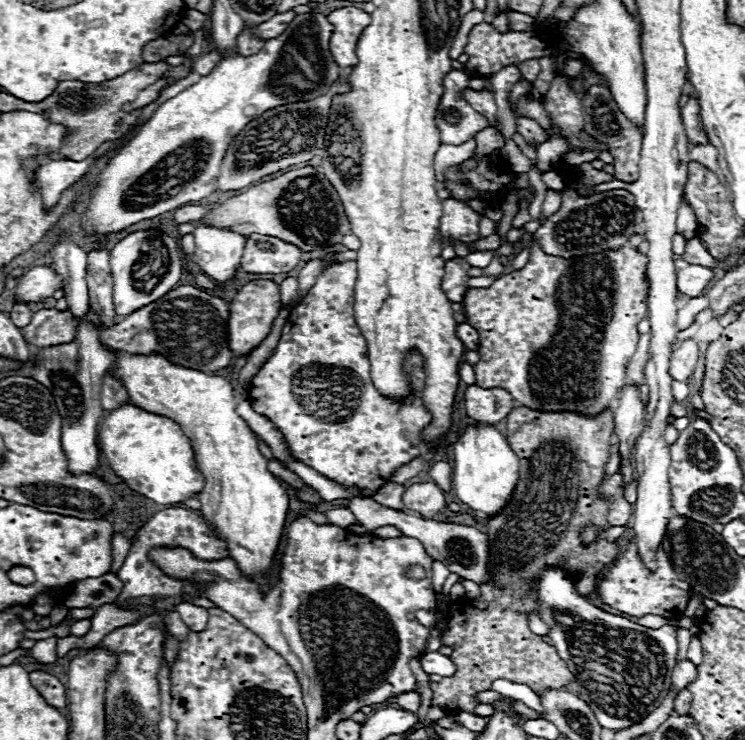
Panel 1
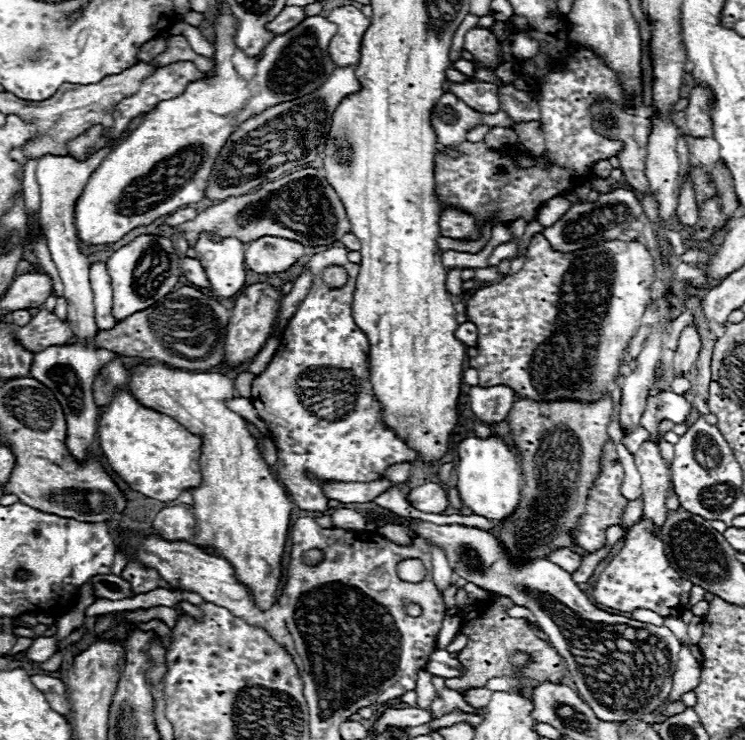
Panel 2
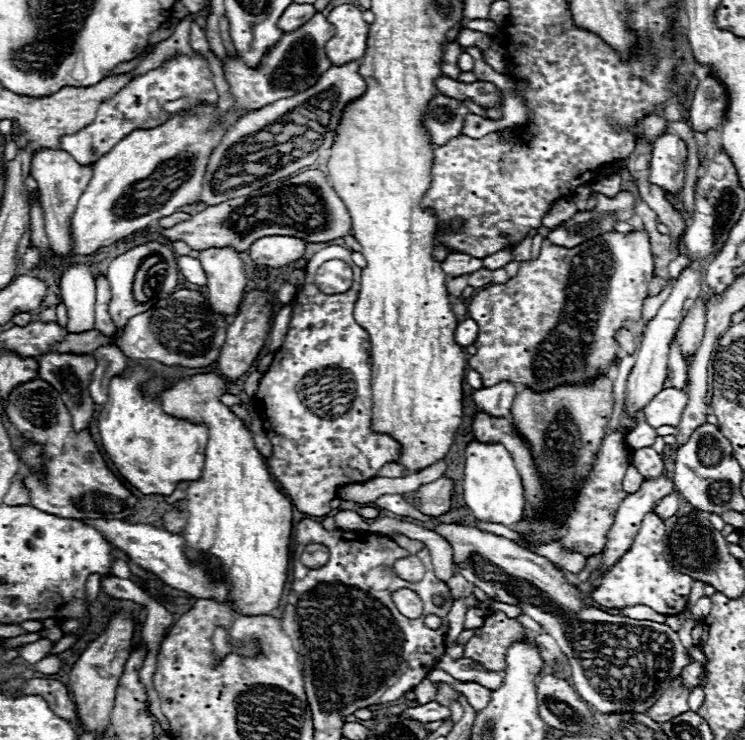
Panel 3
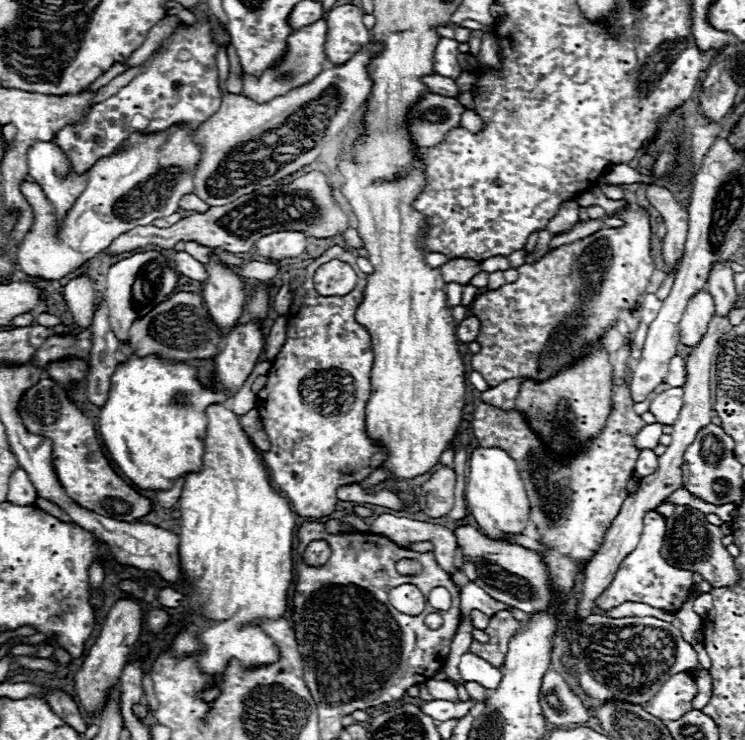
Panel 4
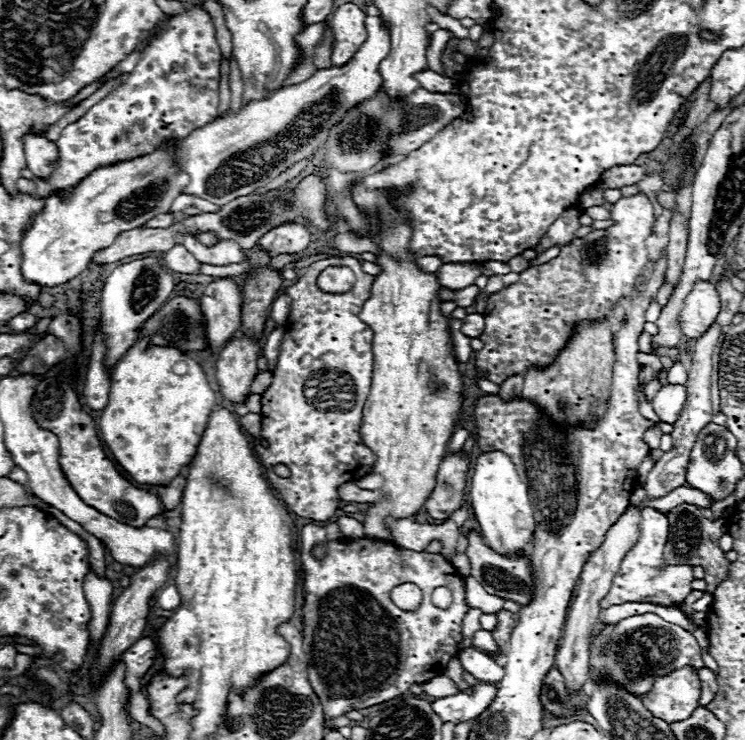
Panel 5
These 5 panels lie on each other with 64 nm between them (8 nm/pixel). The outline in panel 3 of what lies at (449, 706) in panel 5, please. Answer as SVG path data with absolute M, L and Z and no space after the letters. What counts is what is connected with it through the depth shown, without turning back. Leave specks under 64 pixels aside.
M428 702L428 704L422 704L422 706L416 706L416 708L408 708L402 718L414 718L414 720L420 720L420 722L436 722L436 720L444 720L444 718L450 718L450 708L448 706L442 706L438 702Z

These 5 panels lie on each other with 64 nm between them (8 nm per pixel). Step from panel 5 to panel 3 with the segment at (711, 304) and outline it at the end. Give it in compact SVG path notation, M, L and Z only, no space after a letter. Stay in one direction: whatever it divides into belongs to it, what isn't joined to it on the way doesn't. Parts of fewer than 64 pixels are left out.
M698 298L686 312L678 330L678 344L684 356L696 354L696 350L702 344L704 328L706 328L706 298Z

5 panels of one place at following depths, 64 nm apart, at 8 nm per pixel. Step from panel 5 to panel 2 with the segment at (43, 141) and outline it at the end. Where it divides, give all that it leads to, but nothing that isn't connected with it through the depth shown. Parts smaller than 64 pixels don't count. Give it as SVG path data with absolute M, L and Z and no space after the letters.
M114 146L102 148L98 154L90 156L86 162L78 162L72 156L54 156L44 154L38 160L36 166L36 180L40 186L40 222L44 226L44 236L48 240L48 248L52 254L52 260L60 272L60 280L64 284L64 300L68 304L68 322L72 324L72 330L78 338L86 340L92 338L98 332L98 326L94 322L94 292L90 284L90 264L88 258L78 248L76 228L74 228L74 206L78 196L82 194L90 174L98 168L102 158L114 150Z

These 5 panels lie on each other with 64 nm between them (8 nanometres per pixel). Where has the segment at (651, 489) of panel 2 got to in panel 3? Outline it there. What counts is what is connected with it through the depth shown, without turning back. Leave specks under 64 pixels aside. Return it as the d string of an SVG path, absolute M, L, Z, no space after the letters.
M652 448L634 450L634 466L646 480L656 478L662 474L662 456L656 454Z

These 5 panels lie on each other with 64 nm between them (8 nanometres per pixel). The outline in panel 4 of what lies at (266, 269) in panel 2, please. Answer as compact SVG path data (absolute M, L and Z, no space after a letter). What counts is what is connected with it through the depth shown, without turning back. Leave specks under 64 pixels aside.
M296 230L274 232L256 242L256 252L276 262L286 256L298 256L304 250L306 250L306 234L296 232Z

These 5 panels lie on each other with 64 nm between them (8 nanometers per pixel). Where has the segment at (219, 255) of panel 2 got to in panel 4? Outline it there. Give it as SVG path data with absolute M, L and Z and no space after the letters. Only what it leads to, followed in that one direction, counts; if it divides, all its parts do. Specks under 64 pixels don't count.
M210 262L208 268L208 282L202 290L202 300L222 334L230 332L244 310L246 292L242 278L230 272L224 264Z

